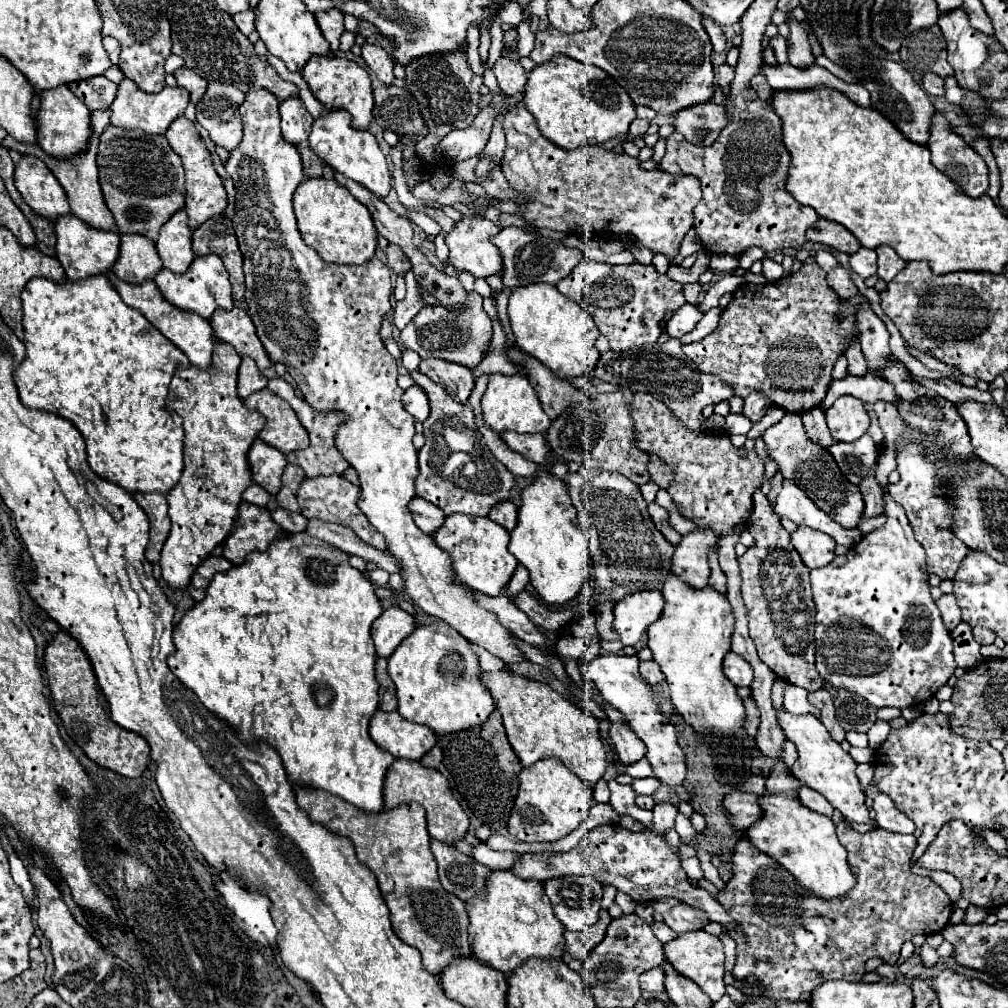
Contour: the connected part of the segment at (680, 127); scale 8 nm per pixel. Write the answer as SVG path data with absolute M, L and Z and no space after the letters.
M713 102L697 104L675 114L675 130L681 132L689 142L709 146L713 144L721 130L727 126L725 106Z

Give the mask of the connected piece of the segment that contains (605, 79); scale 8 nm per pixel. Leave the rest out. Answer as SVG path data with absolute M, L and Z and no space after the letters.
M553 56L529 72L523 104L535 116L539 132L563 150L613 140L625 134L635 120L635 104L607 72L567 56Z

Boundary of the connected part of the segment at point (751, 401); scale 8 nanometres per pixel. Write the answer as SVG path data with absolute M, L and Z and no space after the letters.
M753 392L751 396L745 398L745 416L751 420L751 422L759 422L767 408L771 406L771 400L767 400L767 396L763 396L763 392Z

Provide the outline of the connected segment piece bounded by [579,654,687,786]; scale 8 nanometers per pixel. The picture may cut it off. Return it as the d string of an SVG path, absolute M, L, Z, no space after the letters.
M601 654L601 656L597 656L595 660L589 660L589 662L579 660L579 668L581 668L581 674L597 686L597 690L601 692L603 698L625 714L633 732L643 740L643 744L647 746L647 756L645 758L653 766L655 778L659 778L661 782L665 782L669 786L681 784L683 778L685 778L685 772L687 772L685 754L677 744L675 726L667 720L665 714L661 714L657 710L655 698L651 694L651 686L641 680L637 654L633 654L633 656Z

